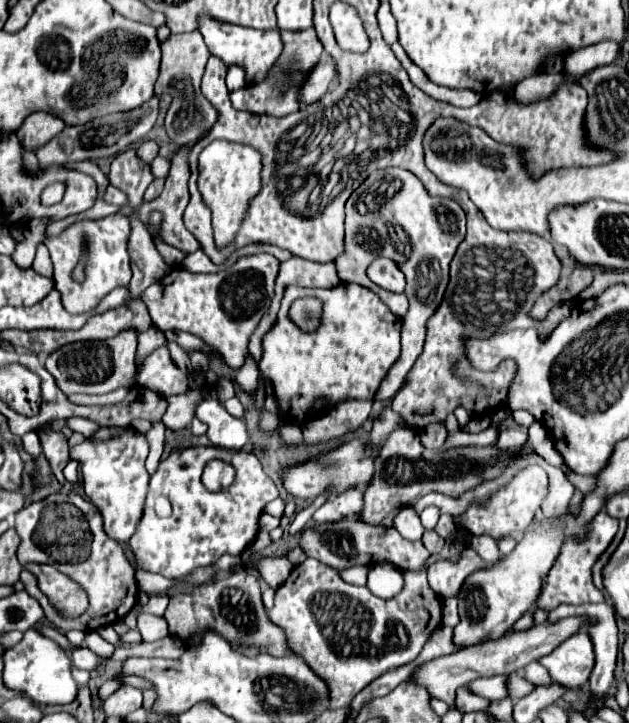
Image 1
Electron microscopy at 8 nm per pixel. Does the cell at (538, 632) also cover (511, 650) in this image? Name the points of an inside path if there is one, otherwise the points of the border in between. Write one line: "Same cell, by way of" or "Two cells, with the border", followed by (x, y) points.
Same cell, by way of (524, 645)

